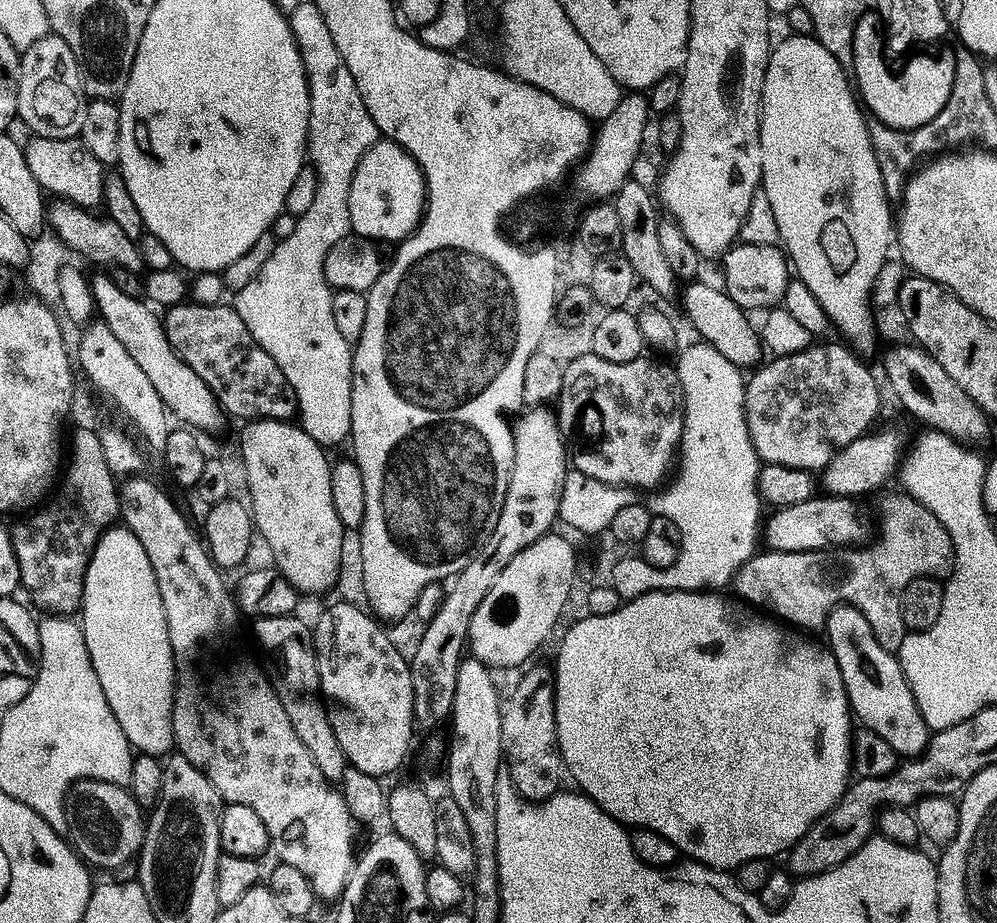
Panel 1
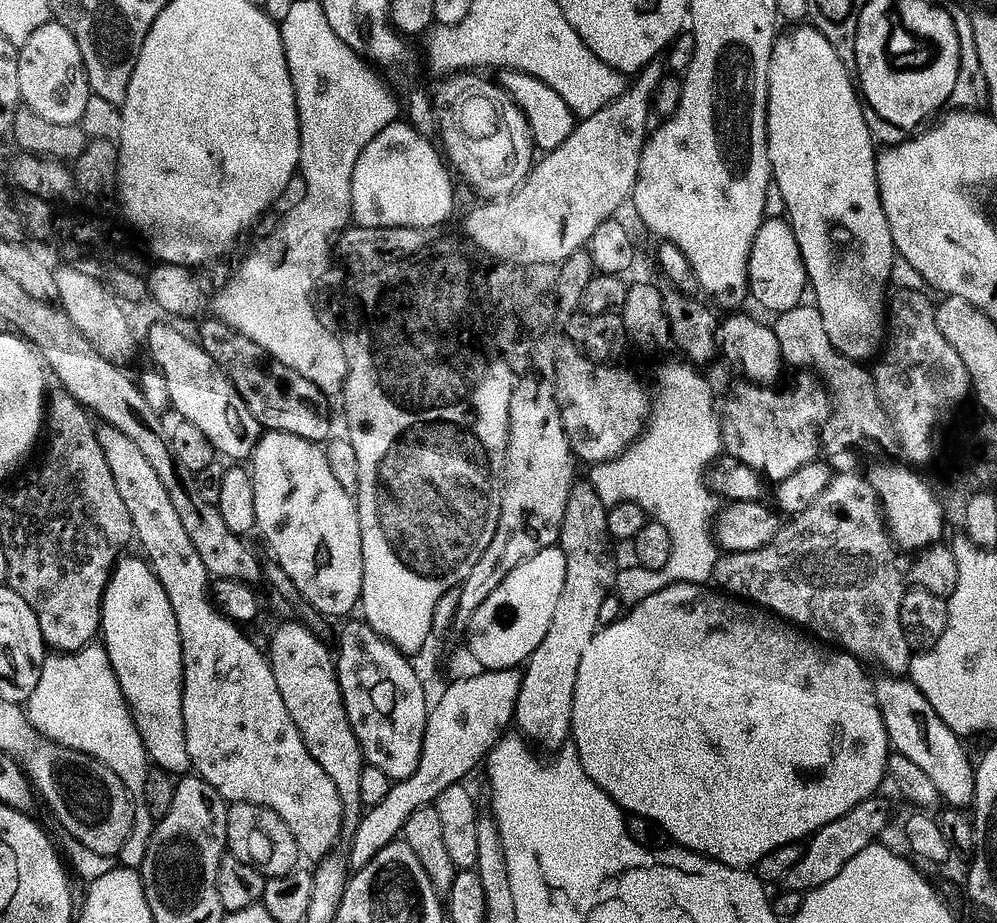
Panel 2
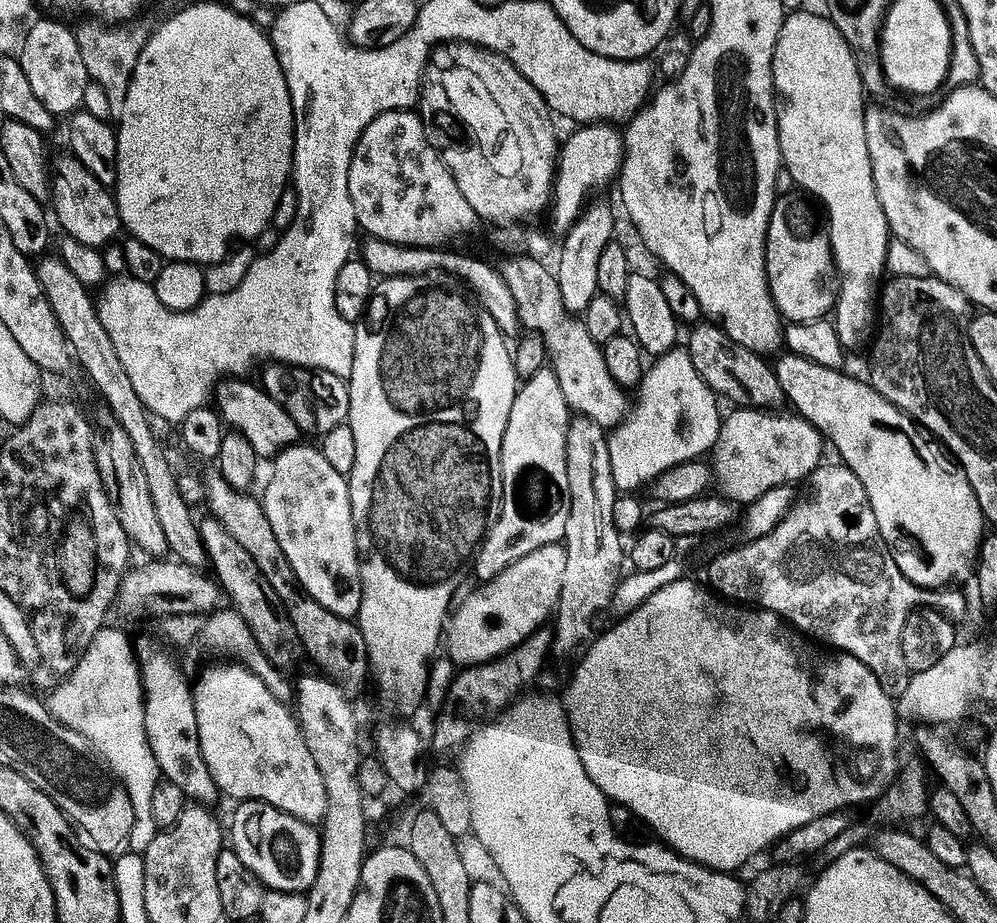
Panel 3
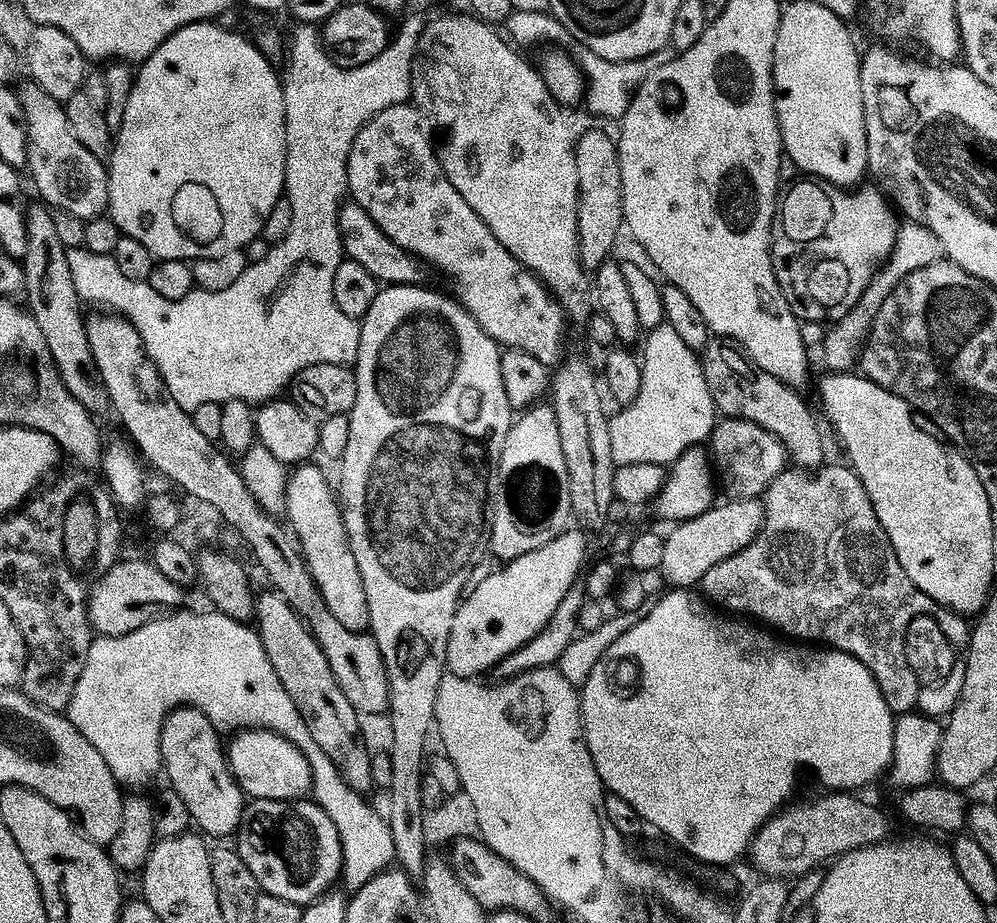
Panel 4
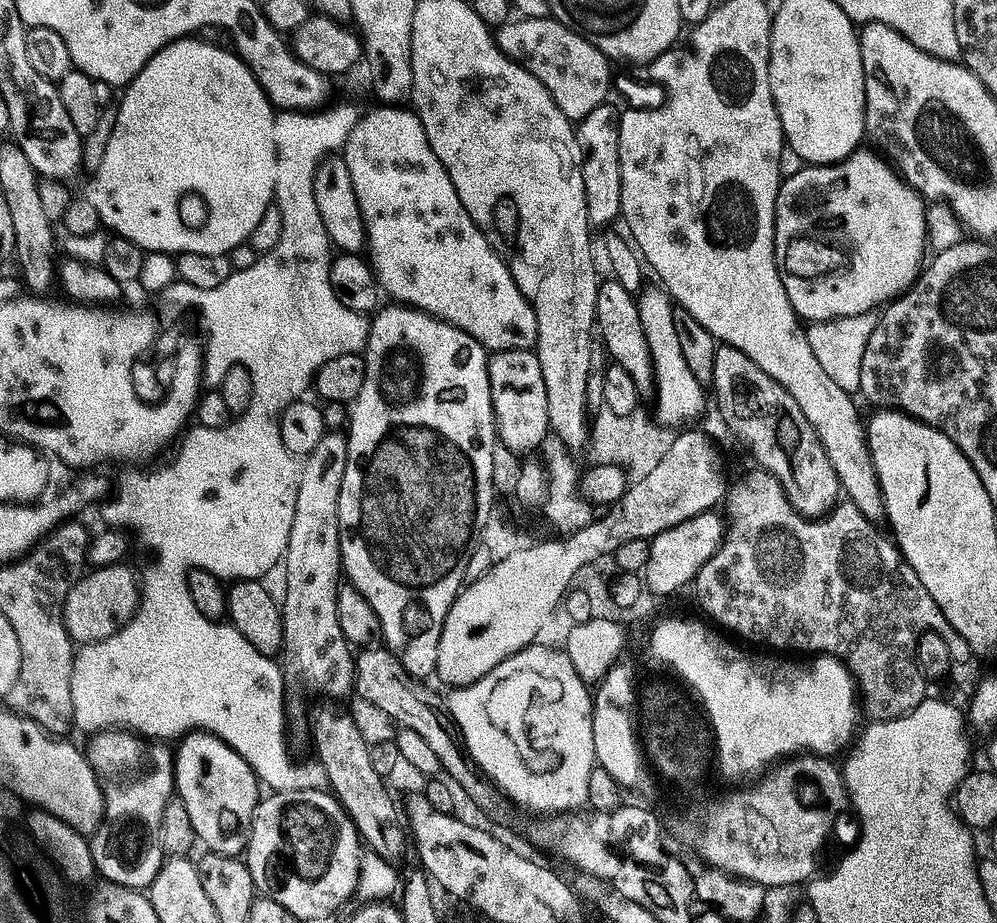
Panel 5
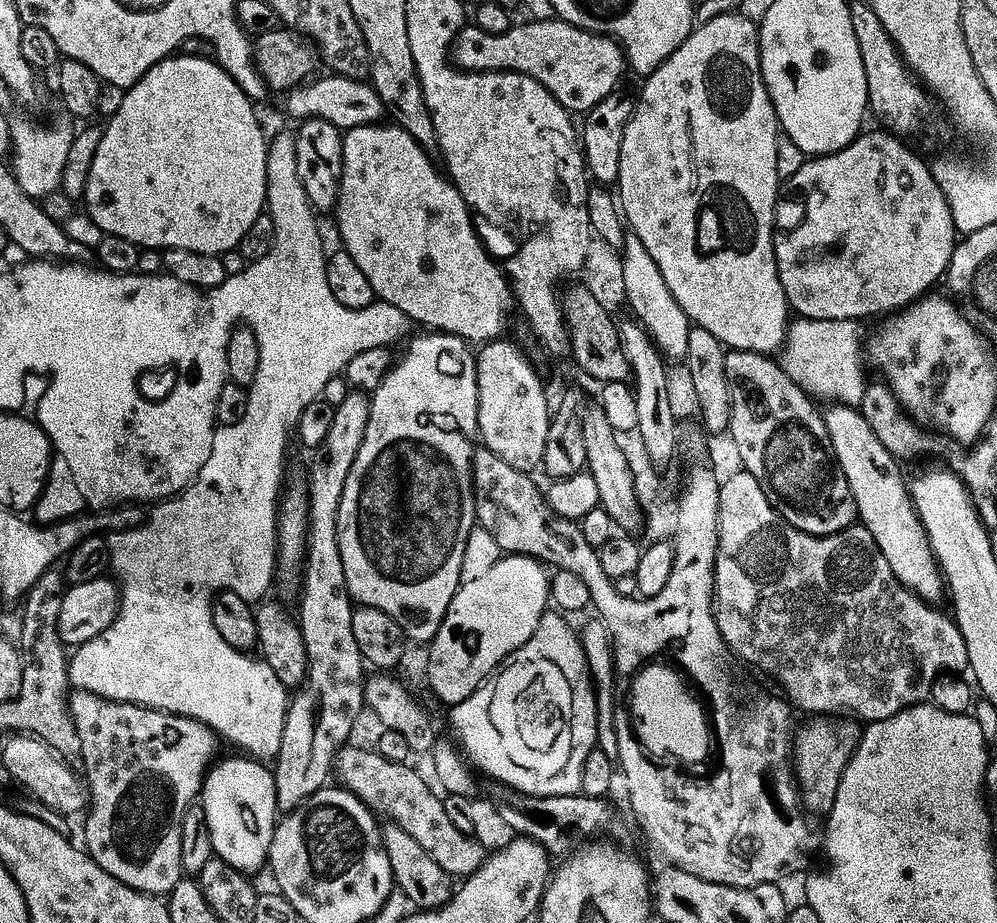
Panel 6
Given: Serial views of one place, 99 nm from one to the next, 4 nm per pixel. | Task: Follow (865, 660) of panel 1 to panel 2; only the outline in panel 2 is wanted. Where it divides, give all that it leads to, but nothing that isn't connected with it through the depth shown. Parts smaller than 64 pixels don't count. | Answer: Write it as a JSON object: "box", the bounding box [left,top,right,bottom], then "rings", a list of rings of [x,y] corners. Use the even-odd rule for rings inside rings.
{"box":[876,678,976,810],"rings":[[[908,678],[876,680],[876,701],[888,731],[891,747],[924,770],[949,809],[968,810],[976,799],[976,768],[964,753],[961,737],[935,712],[922,690]]]}

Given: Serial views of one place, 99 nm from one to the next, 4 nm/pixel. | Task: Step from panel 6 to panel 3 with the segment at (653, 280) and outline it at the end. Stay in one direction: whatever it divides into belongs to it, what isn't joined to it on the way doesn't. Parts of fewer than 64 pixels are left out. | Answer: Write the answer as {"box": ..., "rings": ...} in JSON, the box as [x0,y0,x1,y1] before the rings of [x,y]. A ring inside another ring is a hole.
{"box":[608,350,722,494],"rings":[[[673,350],[659,357],[656,364],[644,373],[644,380],[638,389],[640,405],[633,407],[627,419],[608,436],[610,450],[610,470],[614,472],[617,489],[624,494],[636,494],[643,484],[651,485],[671,468],[680,464],[699,461],[707,457],[716,447],[720,433],[722,411],[716,403],[718,397],[712,388],[694,370],[694,362],[686,350]]]}

